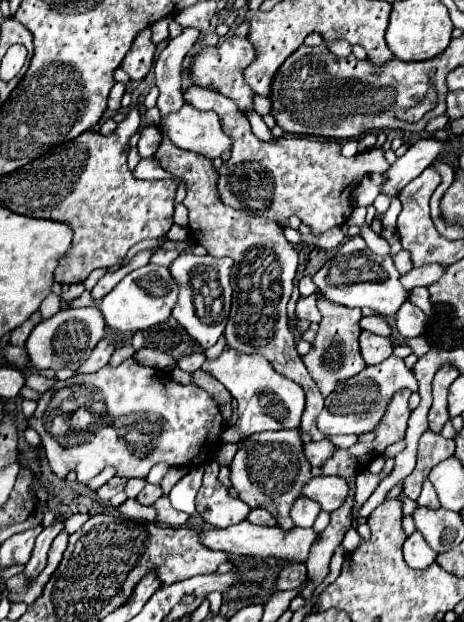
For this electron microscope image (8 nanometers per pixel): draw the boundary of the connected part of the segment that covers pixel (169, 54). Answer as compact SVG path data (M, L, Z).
M184 28L180 36L172 38L162 50L162 54L156 60L154 72L156 72L156 86L160 90L156 108L160 110L160 116L166 118L166 114L178 112L184 102L182 102L182 82L180 82L180 72L182 72L182 62L194 42L198 40L200 32L196 28Z

